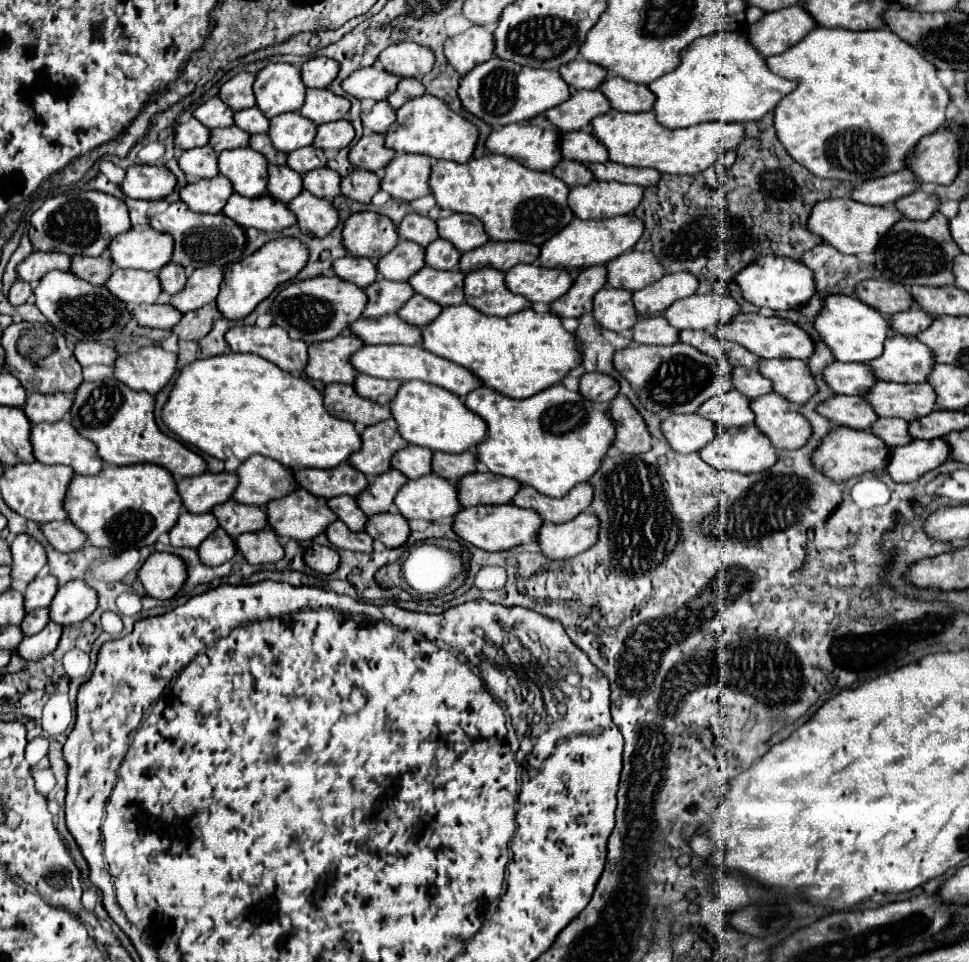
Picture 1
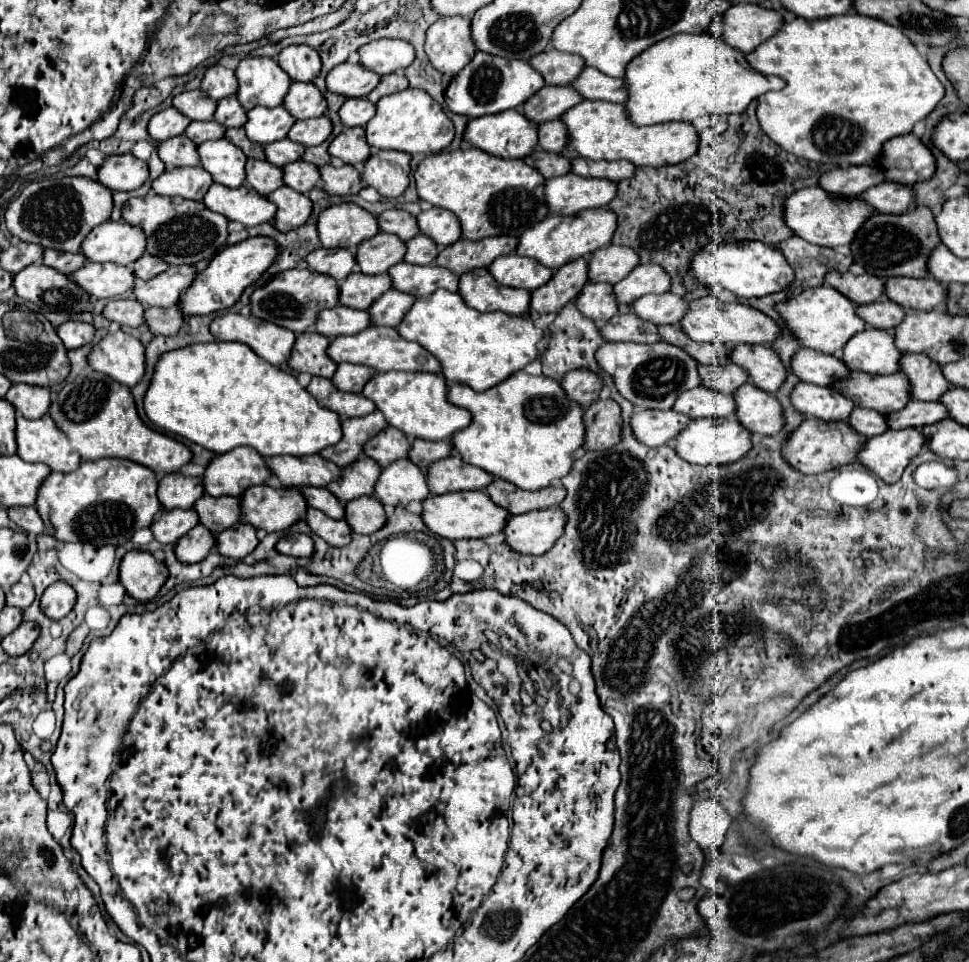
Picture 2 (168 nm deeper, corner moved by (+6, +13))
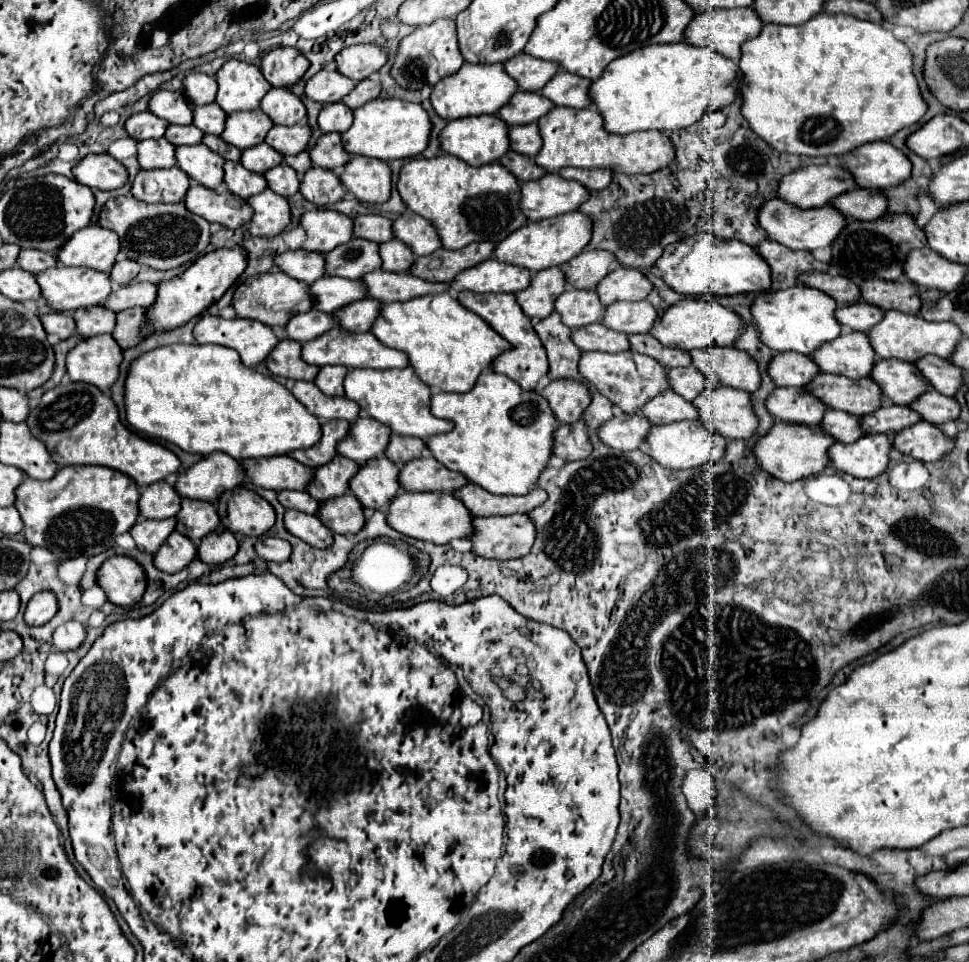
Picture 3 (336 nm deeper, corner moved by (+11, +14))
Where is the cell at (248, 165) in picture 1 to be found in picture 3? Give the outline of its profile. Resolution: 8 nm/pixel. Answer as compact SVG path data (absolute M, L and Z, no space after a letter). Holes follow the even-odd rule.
M205 144L197 146L177 146L175 148L177 166L195 182L205 188L219 190L221 184L221 168L225 160L209 150Z

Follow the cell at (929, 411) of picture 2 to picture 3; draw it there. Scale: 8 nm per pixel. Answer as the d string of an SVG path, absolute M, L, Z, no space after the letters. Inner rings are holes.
M889 404L889 406L881 406L879 410L861 416L861 430L863 434L895 434L901 428L907 428L909 424L919 422L921 416L917 416L917 412L909 410L909 406L897 406L897 404Z

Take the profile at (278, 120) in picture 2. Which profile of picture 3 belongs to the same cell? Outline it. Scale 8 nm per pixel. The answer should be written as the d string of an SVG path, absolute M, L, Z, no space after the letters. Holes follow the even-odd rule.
M261 110L235 112L227 116L225 130L221 132L221 140L239 150L245 150L255 144L261 144L271 126L273 122Z

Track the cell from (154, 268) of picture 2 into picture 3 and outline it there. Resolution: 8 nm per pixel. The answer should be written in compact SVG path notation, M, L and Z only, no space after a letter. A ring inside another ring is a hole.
M119 260L115 262L115 266L111 268L109 276L115 284L129 284L141 270L141 264L131 262L131 260Z

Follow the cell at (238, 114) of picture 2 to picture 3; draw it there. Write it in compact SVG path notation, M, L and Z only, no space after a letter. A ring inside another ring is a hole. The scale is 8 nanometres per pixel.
M217 104L207 106L193 106L193 124L201 128L205 134L219 134L225 128L225 112L217 108Z

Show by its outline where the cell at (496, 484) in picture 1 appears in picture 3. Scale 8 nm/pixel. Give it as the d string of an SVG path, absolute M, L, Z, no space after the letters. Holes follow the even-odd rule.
M427 454L405 462L397 480L399 486L409 492L435 492L435 490L451 492L453 488L449 486L467 484L463 476L457 476L457 472L441 468L441 464L437 464L437 460L431 460L431 456Z

